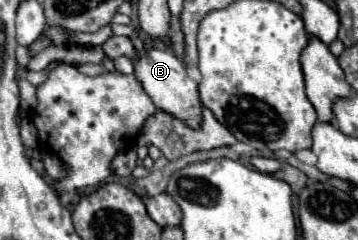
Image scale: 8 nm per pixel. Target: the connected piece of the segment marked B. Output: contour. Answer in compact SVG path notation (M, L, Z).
M148 49L134 63L134 75L142 83L144 91L150 95L156 109L174 113L174 117L182 117L186 125L198 125L198 121L202 121L202 101L198 97L198 83L188 77L184 63L170 49Z

